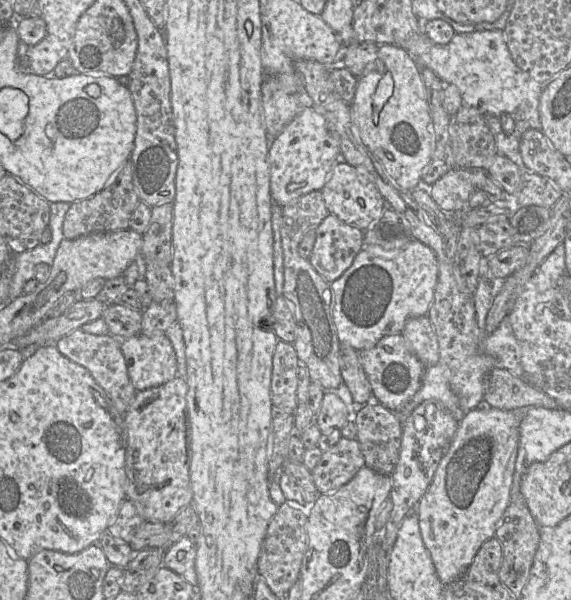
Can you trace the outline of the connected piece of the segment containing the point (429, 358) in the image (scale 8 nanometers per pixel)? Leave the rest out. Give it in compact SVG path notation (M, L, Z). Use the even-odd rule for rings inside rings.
M427 315L408 320L401 335L405 337L413 353L426 368L439 363L438 340Z

